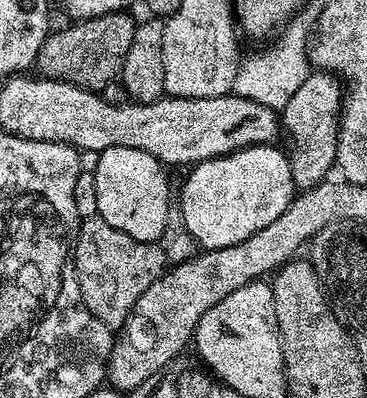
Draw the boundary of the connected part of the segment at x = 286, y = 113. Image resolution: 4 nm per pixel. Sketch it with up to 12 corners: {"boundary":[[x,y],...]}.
{"boundary":[[312,72],[281,111],[300,191],[336,165],[345,86]]}

